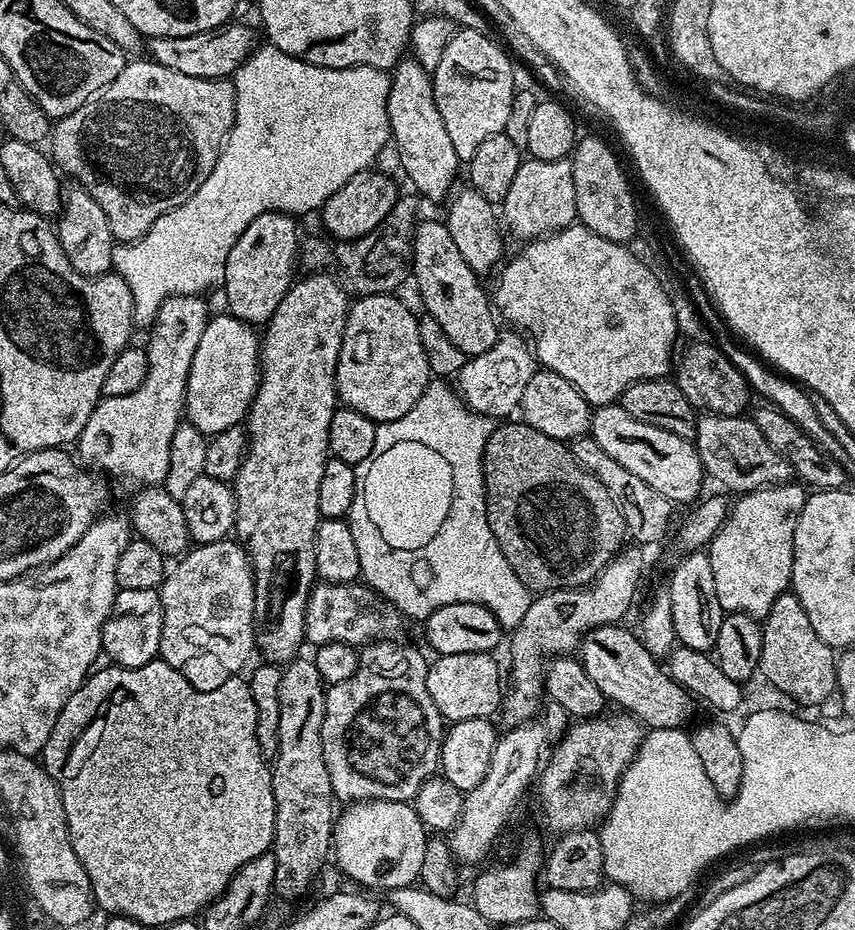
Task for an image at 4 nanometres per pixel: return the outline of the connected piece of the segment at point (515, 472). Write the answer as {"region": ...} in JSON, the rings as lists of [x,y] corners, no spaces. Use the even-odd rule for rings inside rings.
{"region":[[[512,422],[497,423],[484,447],[484,501],[486,502],[486,518],[490,522],[490,530],[502,550],[506,562],[510,562],[510,570],[514,570],[514,574],[518,574],[518,578],[522,578],[522,582],[529,592],[539,594],[553,592],[559,588],[582,588],[594,580],[610,561],[615,560],[617,554],[625,547],[626,529],[621,505],[614,493],[606,490],[606,486],[602,486],[602,482],[598,482],[595,474],[587,472],[580,466],[580,463],[574,458],[571,447],[565,441],[555,440],[544,434],[542,430],[536,430],[533,426],[523,422],[508,423]]]}

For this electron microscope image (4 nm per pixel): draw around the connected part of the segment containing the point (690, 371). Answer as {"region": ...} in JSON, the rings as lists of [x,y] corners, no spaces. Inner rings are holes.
{"region":[[[692,342],[684,353],[679,353],[674,364],[676,385],[686,394],[693,408],[701,413],[714,415],[743,416],[749,410],[748,394],[750,387],[747,379],[731,364],[712,342]]]}

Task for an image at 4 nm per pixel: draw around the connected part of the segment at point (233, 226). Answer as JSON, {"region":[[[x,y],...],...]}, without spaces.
{"region":[[[260,46],[242,62],[242,66],[231,77],[231,81],[236,91],[236,117],[232,123],[232,128],[228,131],[228,138],[224,141],[224,147],[220,149],[220,157],[216,159],[214,170],[210,170],[206,182],[202,182],[202,186],[198,186],[198,190],[194,190],[194,194],[190,194],[190,198],[186,198],[186,202],[182,202],[182,206],[174,206],[174,210],[162,214],[162,218],[158,218],[158,222],[154,222],[154,226],[150,226],[150,230],[146,234],[142,234],[136,240],[116,242],[112,245],[112,267],[116,275],[121,276],[126,282],[126,286],[130,286],[133,325],[150,326],[156,317],[156,311],[160,308],[160,303],[169,300],[171,296],[198,296],[207,293],[207,288],[212,288],[215,284],[217,287],[223,281],[226,258],[230,254],[234,242],[238,242],[242,230],[246,230],[246,226],[250,226],[250,222],[254,222],[254,218],[267,212],[297,214],[296,212],[313,211],[312,213],[315,213],[324,207],[326,201],[338,189],[346,186],[346,182],[350,182],[350,178],[354,178],[354,174],[371,169],[375,165],[372,163],[375,162],[376,155],[383,150],[384,143],[386,145],[389,143],[390,133],[386,102],[392,81],[385,69],[371,68],[370,66],[323,68],[322,66],[307,64],[304,60],[294,58],[277,48]]]}

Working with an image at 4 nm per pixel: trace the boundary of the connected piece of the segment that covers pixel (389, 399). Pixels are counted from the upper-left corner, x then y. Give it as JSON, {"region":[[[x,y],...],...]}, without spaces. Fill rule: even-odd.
{"region":[[[381,294],[353,299],[338,354],[336,394],[339,403],[350,410],[358,410],[358,414],[366,414],[366,418],[376,421],[377,425],[402,418],[402,414],[406,414],[406,410],[410,410],[414,402],[422,398],[430,383],[428,359],[418,334],[420,321],[417,313],[412,313],[398,297],[396,294]]]}

